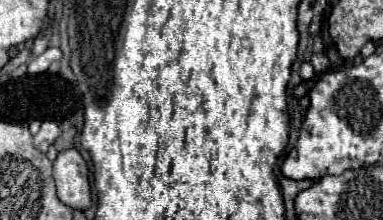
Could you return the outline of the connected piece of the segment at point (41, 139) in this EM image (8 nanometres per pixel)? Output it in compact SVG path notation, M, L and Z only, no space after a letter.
M44 121L38 135L34 137L34 147L38 147L42 153L48 151L48 147L56 141L56 137L60 135L60 127L56 121Z

